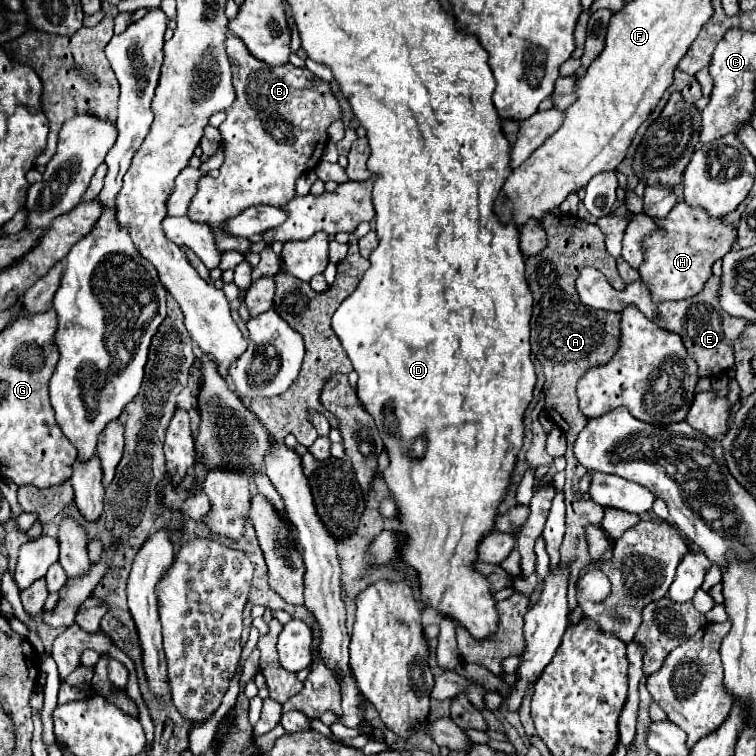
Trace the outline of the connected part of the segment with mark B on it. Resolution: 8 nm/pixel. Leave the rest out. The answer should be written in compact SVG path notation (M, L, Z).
M229 34L225 40L227 46L227 56L231 60L231 70L233 70L233 86L237 92L235 102L225 110L227 118L219 126L221 138L223 138L223 154L225 162L219 168L219 176L211 178L209 174L199 178L199 190L193 196L187 216L197 222L197 224L223 224L229 216L239 216L245 208L259 206L259 204L271 204L271 206L283 206L287 200L295 198L295 184L297 180L311 172L327 146L327 128L339 120L341 108L331 94L331 88L327 82L319 80L313 76L307 68L295 68L293 64L283 64L283 66L269 66L255 56L249 54L249 50L243 46L243 42Z

